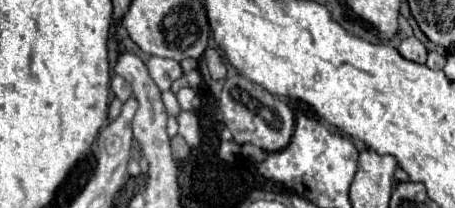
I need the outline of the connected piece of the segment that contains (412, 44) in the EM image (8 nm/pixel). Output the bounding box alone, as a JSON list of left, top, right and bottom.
[397,37,427,63]

